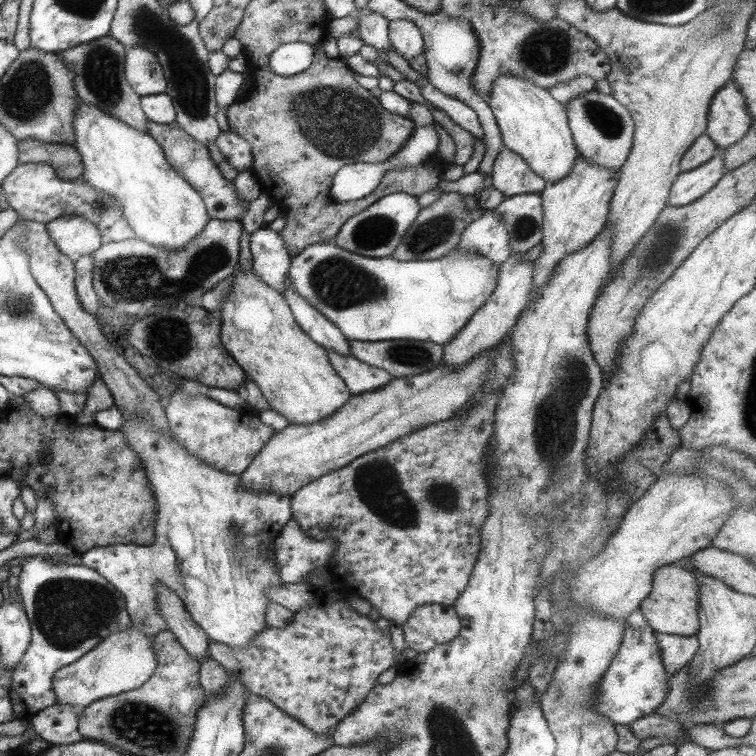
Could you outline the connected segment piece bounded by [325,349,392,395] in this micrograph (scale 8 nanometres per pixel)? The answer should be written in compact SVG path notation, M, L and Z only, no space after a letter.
M325 349L325 354L335 374L345 383L351 395L380 389L392 378L384 370L359 362L350 354L342 355L329 349Z

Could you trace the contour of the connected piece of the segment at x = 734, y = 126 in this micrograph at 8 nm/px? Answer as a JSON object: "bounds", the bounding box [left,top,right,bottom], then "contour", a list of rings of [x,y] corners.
{"bounds":[704,81,751,150],"contour":[[[731,81],[723,84],[709,104],[704,134],[709,136],[709,140],[717,148],[725,150],[727,147],[741,141],[745,137],[745,133],[749,131],[749,127],[751,127],[750,114],[745,110],[745,100],[743,100],[741,92],[737,92],[737,84]]]}

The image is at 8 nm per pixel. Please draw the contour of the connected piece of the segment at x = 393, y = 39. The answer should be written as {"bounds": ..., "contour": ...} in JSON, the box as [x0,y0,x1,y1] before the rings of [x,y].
{"bounds":[388,18,424,61],"contour":[[[404,18],[388,21],[388,39],[395,52],[401,54],[405,61],[422,54],[424,44],[419,29]]]}

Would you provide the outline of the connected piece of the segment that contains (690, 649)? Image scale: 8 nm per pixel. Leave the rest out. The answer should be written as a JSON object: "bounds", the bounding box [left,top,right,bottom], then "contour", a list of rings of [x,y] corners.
{"bounds":[654,632,698,676],"contour":[[[654,632],[654,639],[660,650],[661,664],[668,676],[687,665],[698,649],[695,635],[677,636]]]}

